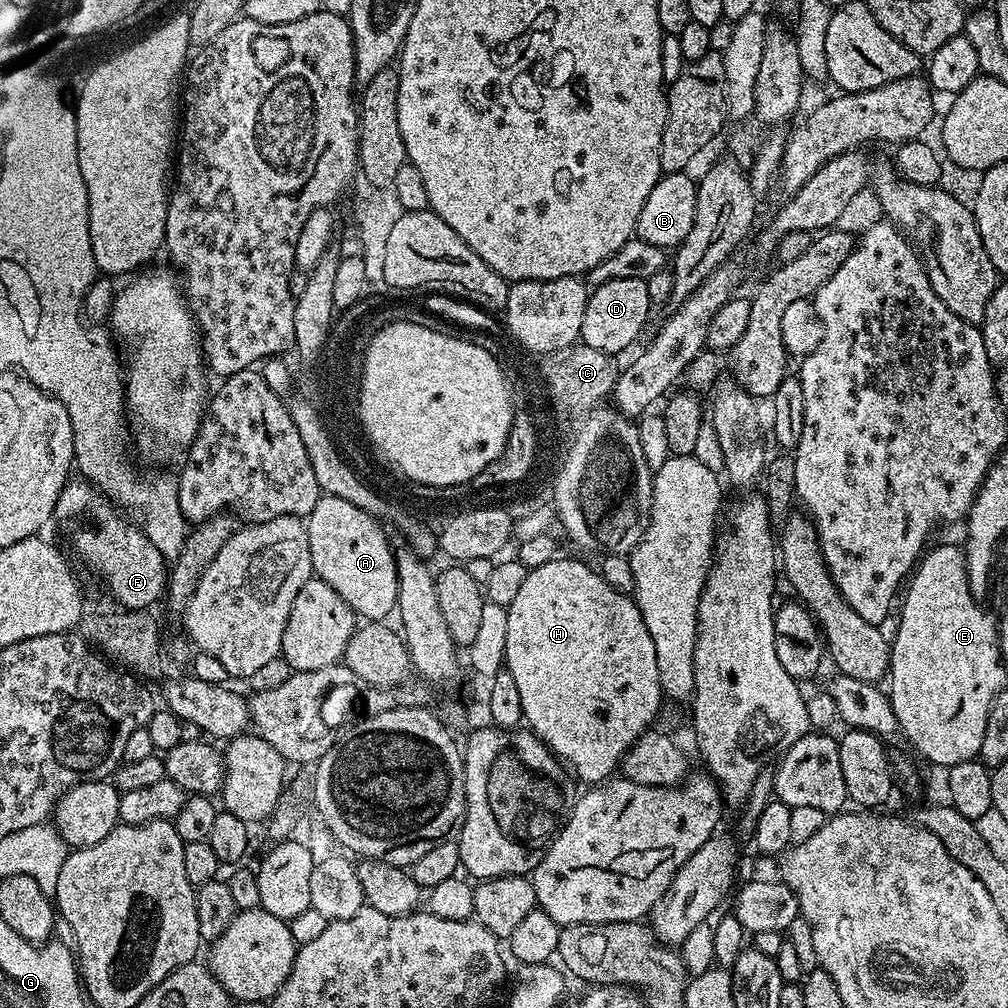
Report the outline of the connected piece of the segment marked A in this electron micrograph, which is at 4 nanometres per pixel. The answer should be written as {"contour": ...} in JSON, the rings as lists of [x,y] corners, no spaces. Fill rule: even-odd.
{"contour":[[[321,495],[314,510],[306,517],[308,541],[312,571],[319,579],[325,580],[339,596],[345,600],[357,617],[368,622],[380,622],[384,616],[393,615],[398,598],[398,570],[396,569],[396,552],[384,533],[384,528],[375,515],[345,499]]]}

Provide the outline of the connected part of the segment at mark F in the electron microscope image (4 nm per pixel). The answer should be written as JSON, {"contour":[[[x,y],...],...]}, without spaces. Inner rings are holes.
{"contour":[[[69,479],[55,503],[53,521],[62,533],[72,533],[73,546],[104,578],[119,607],[143,611],[163,599],[170,573],[168,561],[146,538],[139,525],[130,521],[91,481]]]}

